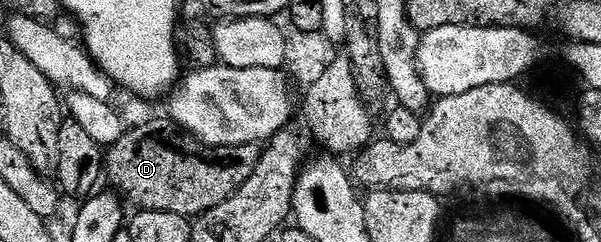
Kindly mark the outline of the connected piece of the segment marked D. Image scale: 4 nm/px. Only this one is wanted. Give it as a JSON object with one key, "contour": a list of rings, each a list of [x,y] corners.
{"contour":[[[171,119],[148,120],[145,124],[140,124],[137,128],[129,127],[124,136],[118,139],[118,142],[109,147],[106,152],[106,180],[117,188],[115,191],[129,205],[137,204],[137,209],[145,212],[162,210],[166,214],[178,214],[195,218],[204,212],[209,212],[214,206],[226,202],[237,192],[254,174],[254,166],[258,166],[260,161],[261,149],[255,144],[239,144],[233,148],[209,148],[201,147],[200,156],[192,148],[187,148],[184,144],[179,144],[175,140],[178,135],[178,129]]]}

